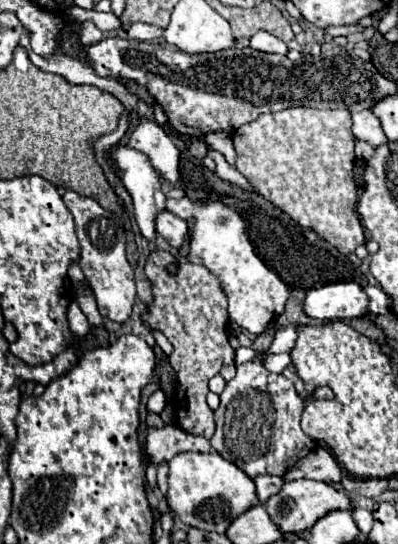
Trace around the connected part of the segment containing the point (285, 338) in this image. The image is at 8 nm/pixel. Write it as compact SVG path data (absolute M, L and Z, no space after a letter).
M289 325L289 327L283 327L277 331L275 335L275 341L271 345L271 349L267 353L275 353L275 351L289 351L293 347L293 341L291 339L297 339L297 327Z

